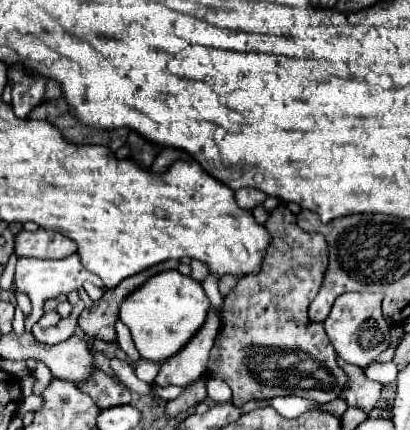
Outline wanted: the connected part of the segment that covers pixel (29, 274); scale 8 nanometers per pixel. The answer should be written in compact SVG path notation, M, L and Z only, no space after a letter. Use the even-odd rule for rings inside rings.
M76 253L70 255L70 257L66 257L66 259L58 259L58 261L54 261L54 259L18 259L16 287L22 293L26 293L30 297L30 301L32 301L32 313L26 317L26 323L28 325L38 323L38 319L44 313L42 305L44 305L46 299L56 299L62 293L66 295L70 291L78 291L84 285L84 281L92 281L94 285L102 287L100 277L94 275L94 273L90 273L88 269L84 269L84 265L80 263L80 257Z

